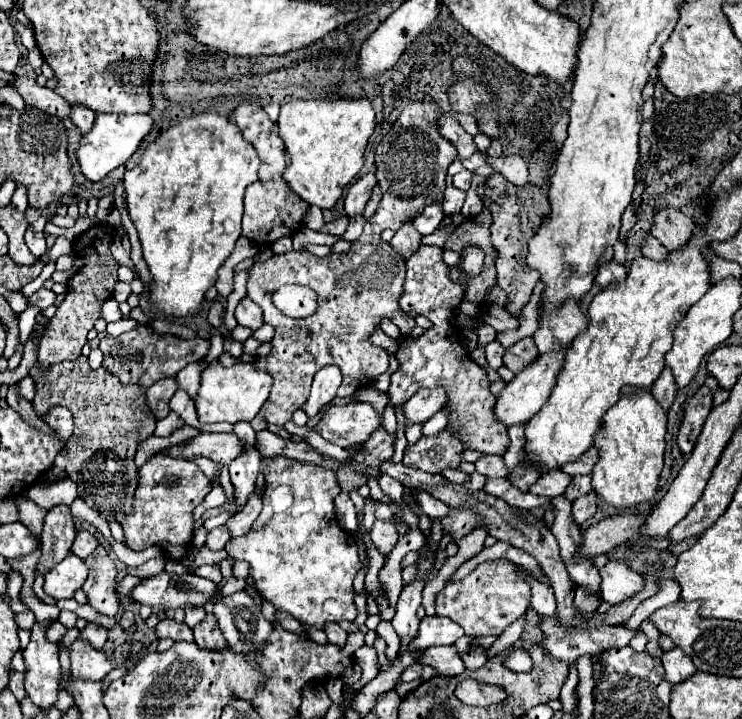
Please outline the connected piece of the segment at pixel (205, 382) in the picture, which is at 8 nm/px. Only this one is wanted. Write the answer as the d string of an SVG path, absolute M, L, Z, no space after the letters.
M235 361L231 367L213 363L201 373L201 387L199 387L199 395L195 399L199 421L201 423L251 421L259 413L263 403L267 401L271 385L273 385L271 375L267 371L259 371L251 363Z

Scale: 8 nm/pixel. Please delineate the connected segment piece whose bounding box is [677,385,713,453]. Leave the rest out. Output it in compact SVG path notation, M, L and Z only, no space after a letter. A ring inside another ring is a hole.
M701 385L695 395L685 403L683 409L683 421L677 435L677 445L683 453L691 453L693 445L703 429L703 423L713 407L713 393L707 385Z

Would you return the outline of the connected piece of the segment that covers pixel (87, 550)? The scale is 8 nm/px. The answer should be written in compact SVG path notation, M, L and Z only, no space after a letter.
M79 531L77 537L75 537L75 543L71 547L71 553L85 559L97 549L97 545L99 545L99 541L89 531Z

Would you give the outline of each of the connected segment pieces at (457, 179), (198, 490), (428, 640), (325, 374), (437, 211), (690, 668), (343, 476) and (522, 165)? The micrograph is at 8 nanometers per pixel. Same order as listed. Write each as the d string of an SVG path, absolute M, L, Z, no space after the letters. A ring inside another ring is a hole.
M463 169L461 173L457 173L457 175L453 177L453 185L455 185L457 189L461 189L461 191L468 191L471 187L472 178L474 175L474 172Z
M159 451L139 469L139 489L135 489L135 501L131 513L123 515L121 527L125 531L125 543L133 551L143 551L147 547L159 545L171 561L179 561L191 551L191 513L203 501L203 497L211 491L209 479L199 471L199 467L191 461L183 461L183 457L167 457L167 451Z
M425 617L417 639L411 643L411 649L427 649L431 645L453 645L463 637L463 629L447 617Z
M333 365L323 367L315 375L315 381L313 381L313 387L311 387L311 395L309 395L309 399L305 401L305 405L301 409L309 417L315 417L335 397L339 385L341 385L341 373L339 373L339 369L335 369Z
M439 203L439 205L429 205L425 211L422 211L422 213L414 219L413 225L423 236L431 235L431 233L437 229L437 225L441 223L443 217L445 217L445 215L443 215L441 203Z
M673 647L671 651L665 651L661 655L661 661L663 661L663 669L665 669L665 677L671 685L677 685L677 683L683 683L685 679L689 679L697 669L691 661L691 657L687 657L683 653L683 649L679 647Z
M343 467L337 471L337 479L339 479L339 485L341 485L341 491L343 493L349 493L351 489L357 489L359 485L367 483L367 477L363 475L357 475L353 467Z
M485 155L485 163L491 165L491 169L499 171L507 181L511 181L515 187L527 185L527 163L523 161L521 155L503 155L497 159L491 159Z

